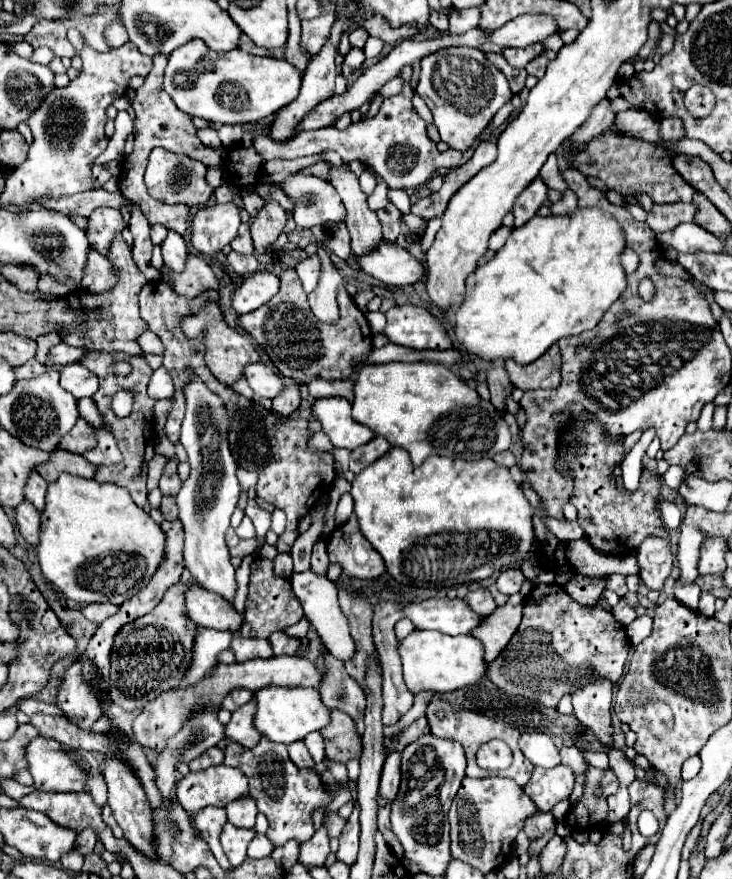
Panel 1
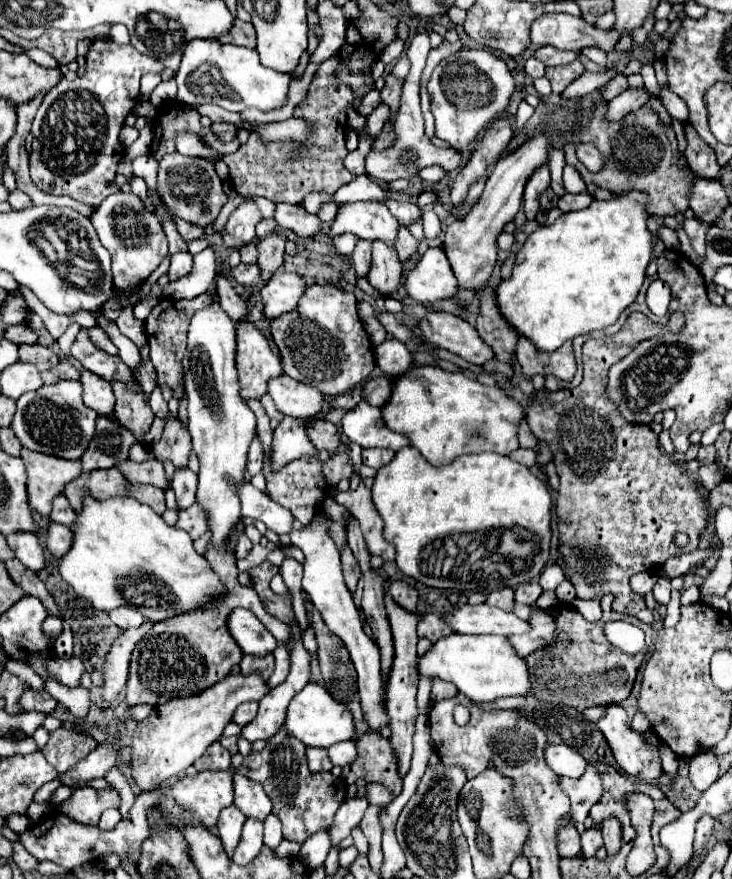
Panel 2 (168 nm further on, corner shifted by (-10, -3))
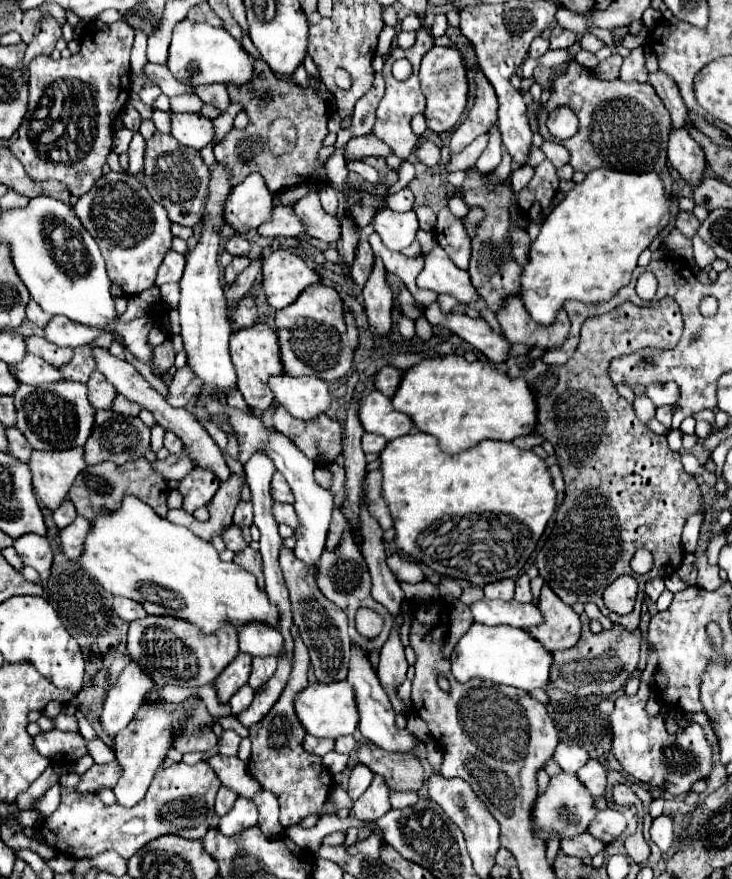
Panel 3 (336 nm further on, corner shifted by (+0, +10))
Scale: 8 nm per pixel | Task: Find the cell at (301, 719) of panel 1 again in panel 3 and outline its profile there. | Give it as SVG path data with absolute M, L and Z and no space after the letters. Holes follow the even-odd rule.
M347 680L343 682L331 682L331 684L309 684L295 700L297 716L307 730L307 734L313 734L317 738L339 738L345 734L353 734L359 724L359 712L355 708L355 692L349 686Z

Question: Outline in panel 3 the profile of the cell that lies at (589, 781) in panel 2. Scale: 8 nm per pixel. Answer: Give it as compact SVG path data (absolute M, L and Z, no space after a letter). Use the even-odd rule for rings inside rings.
M589 760L579 772L577 772L579 780L585 784L587 790L591 790L591 794L595 798L603 798L607 792L607 768L601 766L597 760Z

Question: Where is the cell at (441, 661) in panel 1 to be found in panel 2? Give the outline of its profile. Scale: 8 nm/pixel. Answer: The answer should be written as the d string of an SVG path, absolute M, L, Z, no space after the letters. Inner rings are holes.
M451 633L447 637L441 637L419 657L417 673L421 677L427 677L429 681L443 679L453 683L459 693L473 701L495 701L509 695L527 695L531 689L523 657L515 653L507 637L497 635L473 637Z

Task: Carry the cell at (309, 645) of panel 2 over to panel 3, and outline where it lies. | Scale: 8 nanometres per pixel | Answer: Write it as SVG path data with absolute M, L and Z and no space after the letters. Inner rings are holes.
M295 638L295 662L293 662L293 672L291 678L277 700L277 704L269 710L269 714L257 722L255 726L249 728L249 738L253 742L253 754L247 762L249 772L257 778L263 790L269 790L271 794L277 796L279 806L281 806L281 826L287 828L291 824L299 824L305 816L309 814L319 814L323 808L323 802L327 800L327 794L331 790L331 774L323 766L321 758L315 754L305 752L303 748L303 738L305 730L295 718L295 694L307 686L307 668L309 668L309 654L307 646L303 644L301 638Z

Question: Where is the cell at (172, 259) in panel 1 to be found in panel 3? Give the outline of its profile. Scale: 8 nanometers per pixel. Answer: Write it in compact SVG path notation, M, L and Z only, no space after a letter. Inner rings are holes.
M169 250L161 268L159 268L155 284L161 286L165 282L179 282L179 278L183 276L183 268L185 268L185 256L175 250Z

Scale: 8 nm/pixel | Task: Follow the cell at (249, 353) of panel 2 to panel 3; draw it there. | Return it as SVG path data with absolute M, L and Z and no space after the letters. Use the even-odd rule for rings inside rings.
M255 324L251 328L239 330L231 336L231 360L237 372L237 388L243 394L249 408L265 412L273 406L273 392L269 388L269 378L283 374L283 364L279 358L279 336L267 324Z

